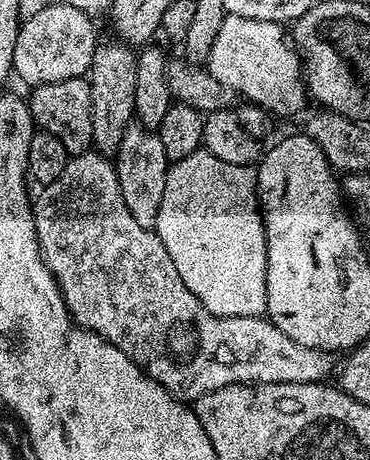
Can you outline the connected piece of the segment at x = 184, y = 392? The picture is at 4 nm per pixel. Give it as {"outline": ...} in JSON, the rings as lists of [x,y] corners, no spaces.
{"outline":[[[96,152],[72,155],[67,168],[63,168],[63,172],[52,184],[40,187],[39,193],[41,195],[38,198],[36,195],[33,202],[33,219],[35,220],[38,248],[41,250],[42,260],[50,272],[53,273],[53,278],[61,290],[61,295],[67,304],[70,316],[84,330],[95,332],[107,339],[111,344],[115,344],[115,348],[119,348],[119,352],[126,354],[148,378],[158,382],[163,389],[171,392],[176,398],[180,398],[182,402],[191,404],[199,396],[210,394],[219,388],[239,384],[240,382],[307,384],[308,382],[325,382],[332,379],[329,378],[332,374],[334,377],[334,355],[330,351],[307,348],[307,344],[295,344],[295,340],[291,340],[291,336],[279,332],[279,328],[275,328],[275,324],[269,321],[268,317],[220,318],[211,312],[207,312],[207,308],[203,308],[203,304],[199,304],[199,296],[195,296],[195,292],[191,292],[191,288],[187,288],[187,284],[183,284],[183,279],[180,278],[179,271],[175,269],[175,263],[171,260],[171,256],[167,256],[167,248],[163,248],[163,240],[159,240],[156,229],[139,225],[135,221],[135,216],[131,216],[131,211],[128,210],[127,204],[123,201],[123,188],[119,184],[116,165],[106,155]]]}

